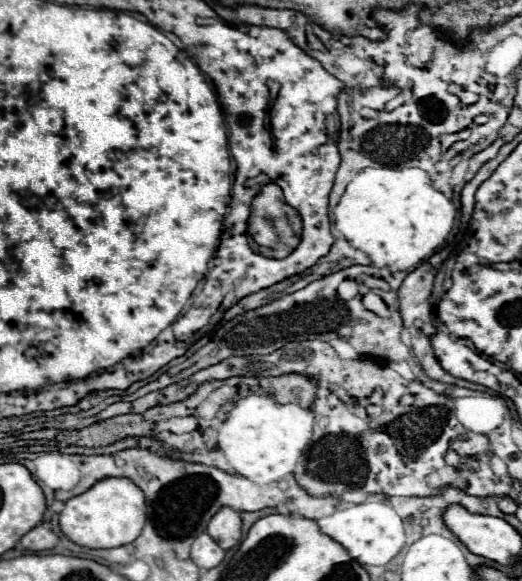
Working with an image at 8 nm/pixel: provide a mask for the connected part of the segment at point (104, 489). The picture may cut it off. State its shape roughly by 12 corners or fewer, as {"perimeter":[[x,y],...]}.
{"perimeter":[[102,478],[66,502],[62,532],[86,548],[134,542],[144,492]]}

